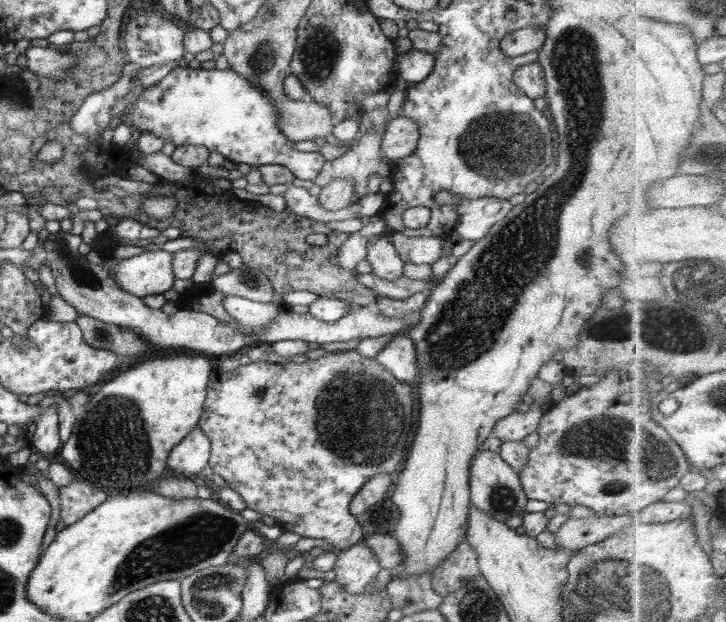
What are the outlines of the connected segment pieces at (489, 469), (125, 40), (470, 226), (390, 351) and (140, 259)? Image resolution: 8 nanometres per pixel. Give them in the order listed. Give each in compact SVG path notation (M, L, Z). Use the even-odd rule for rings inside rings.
M483 447L478 449L476 456L472 457L470 498L471 505L502 522L506 522L506 519L512 515L524 516L524 513L527 512L526 502L528 498L521 486L519 474L500 457L500 453L484 450Z
M152 6L138 11L126 24L126 32L122 34L122 50L126 52L127 61L140 68L178 62L186 51L183 44L184 33L185 27L176 22L176 19L164 15L163 11L159 12Z
M450 191L436 192L438 204L456 204L458 221L455 231L460 238L467 238L474 242L483 239L490 227L502 220L512 209L508 199L493 199L480 197L479 199L460 199Z
M404 333L394 336L387 348L376 354L374 359L382 363L399 381L410 383L420 380L414 342Z
M163 249L143 251L141 254L117 260L111 278L125 292L144 299L144 296L163 294L172 288L174 253Z

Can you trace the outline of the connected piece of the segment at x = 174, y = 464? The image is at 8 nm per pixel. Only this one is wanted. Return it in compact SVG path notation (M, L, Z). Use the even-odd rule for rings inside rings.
M196 426L170 451L167 466L176 477L201 474L202 470L209 464L210 451L210 439L199 426Z

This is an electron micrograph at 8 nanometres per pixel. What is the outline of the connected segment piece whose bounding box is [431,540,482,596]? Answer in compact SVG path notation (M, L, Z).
M465 540L456 545L451 556L432 569L431 586L440 596L450 594L466 581L482 575L474 548Z

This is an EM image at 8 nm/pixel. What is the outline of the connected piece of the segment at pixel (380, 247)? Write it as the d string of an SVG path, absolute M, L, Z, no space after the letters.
M386 234L376 235L374 242L367 244L365 260L372 265L372 274L385 280L394 281L403 275L404 262Z

